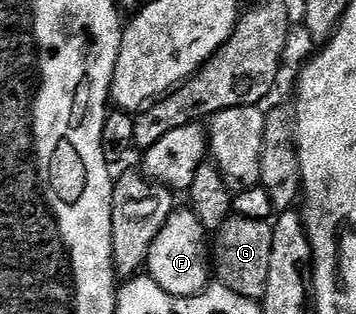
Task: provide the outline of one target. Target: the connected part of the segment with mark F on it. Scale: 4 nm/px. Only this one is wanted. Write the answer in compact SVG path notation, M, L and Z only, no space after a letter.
M176 210L164 222L160 234L156 234L156 242L152 242L150 253L146 259L145 271L173 298L189 298L201 294L212 280L212 252L208 247L208 232L191 210Z

